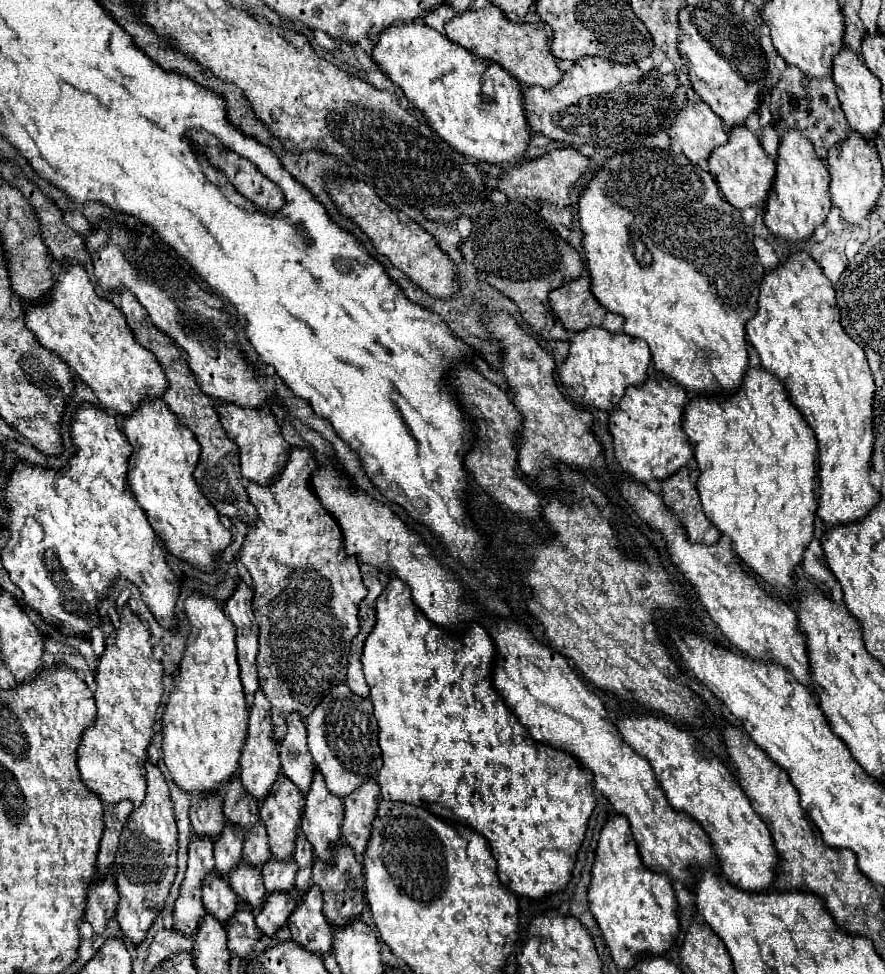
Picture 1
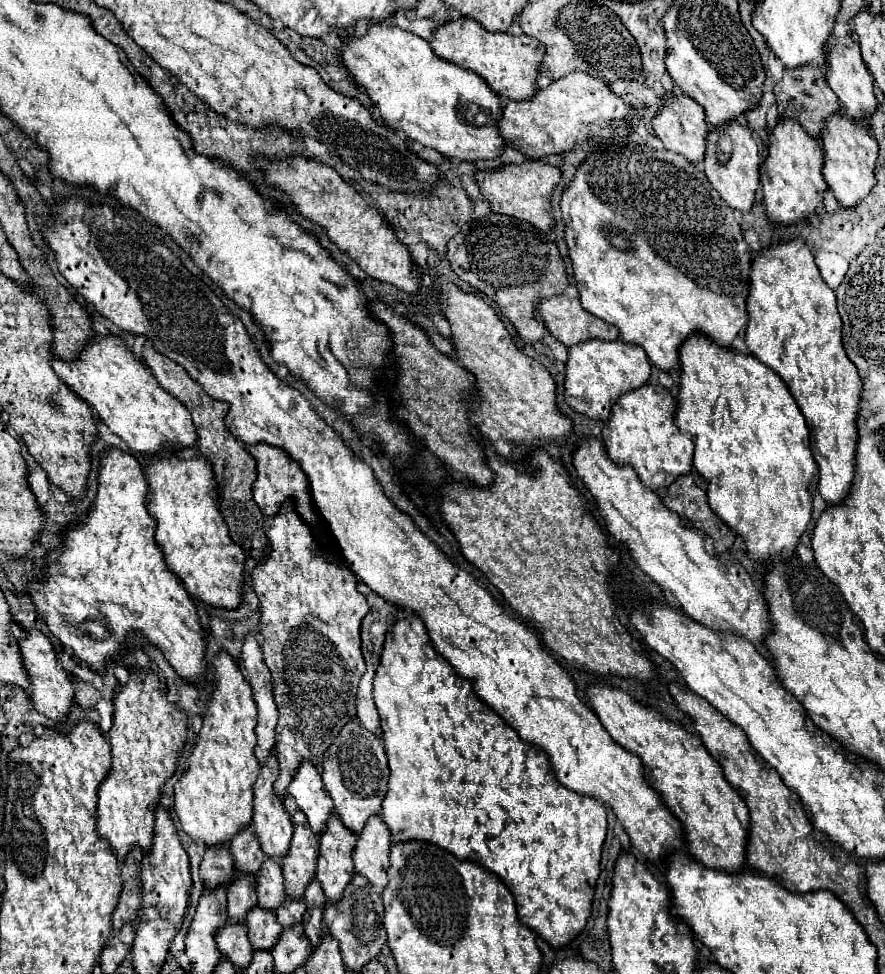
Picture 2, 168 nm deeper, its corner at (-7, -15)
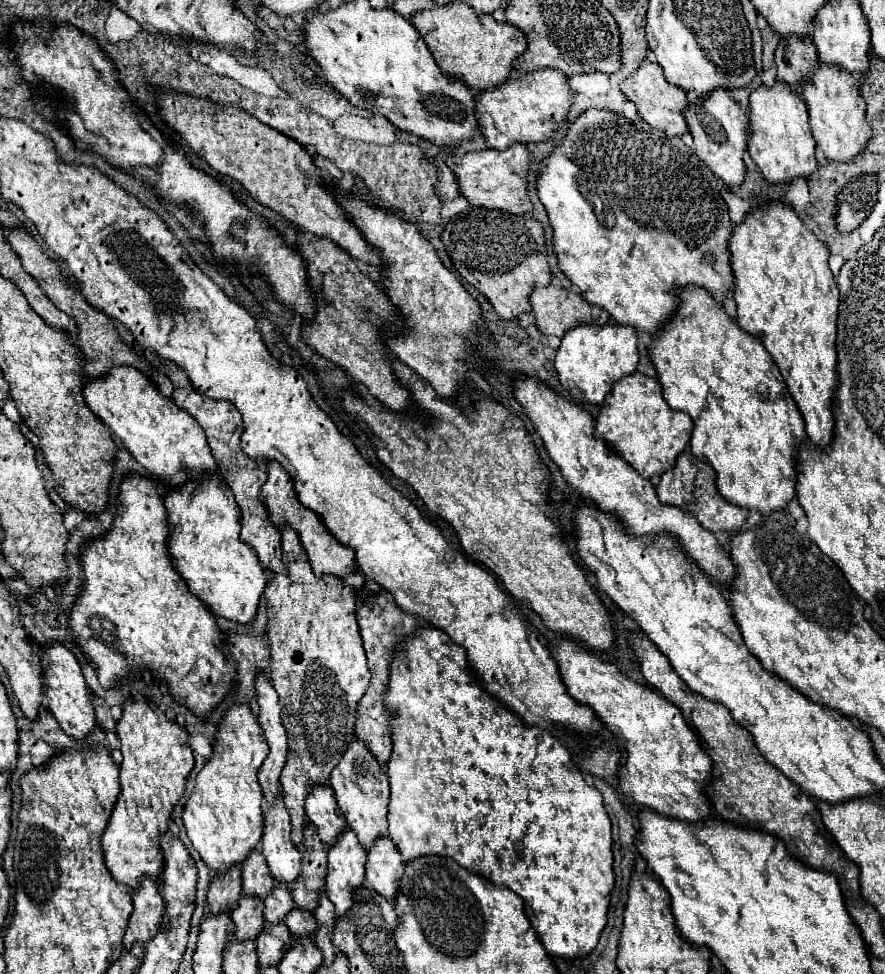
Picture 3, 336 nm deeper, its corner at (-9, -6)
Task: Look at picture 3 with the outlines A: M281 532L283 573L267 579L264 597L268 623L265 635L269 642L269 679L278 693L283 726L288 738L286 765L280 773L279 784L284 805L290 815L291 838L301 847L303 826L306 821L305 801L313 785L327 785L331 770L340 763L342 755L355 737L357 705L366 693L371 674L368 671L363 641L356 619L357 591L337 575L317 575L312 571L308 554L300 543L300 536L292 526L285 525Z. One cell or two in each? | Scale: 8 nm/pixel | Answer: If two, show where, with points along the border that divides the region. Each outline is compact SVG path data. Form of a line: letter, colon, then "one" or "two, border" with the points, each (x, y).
A: one

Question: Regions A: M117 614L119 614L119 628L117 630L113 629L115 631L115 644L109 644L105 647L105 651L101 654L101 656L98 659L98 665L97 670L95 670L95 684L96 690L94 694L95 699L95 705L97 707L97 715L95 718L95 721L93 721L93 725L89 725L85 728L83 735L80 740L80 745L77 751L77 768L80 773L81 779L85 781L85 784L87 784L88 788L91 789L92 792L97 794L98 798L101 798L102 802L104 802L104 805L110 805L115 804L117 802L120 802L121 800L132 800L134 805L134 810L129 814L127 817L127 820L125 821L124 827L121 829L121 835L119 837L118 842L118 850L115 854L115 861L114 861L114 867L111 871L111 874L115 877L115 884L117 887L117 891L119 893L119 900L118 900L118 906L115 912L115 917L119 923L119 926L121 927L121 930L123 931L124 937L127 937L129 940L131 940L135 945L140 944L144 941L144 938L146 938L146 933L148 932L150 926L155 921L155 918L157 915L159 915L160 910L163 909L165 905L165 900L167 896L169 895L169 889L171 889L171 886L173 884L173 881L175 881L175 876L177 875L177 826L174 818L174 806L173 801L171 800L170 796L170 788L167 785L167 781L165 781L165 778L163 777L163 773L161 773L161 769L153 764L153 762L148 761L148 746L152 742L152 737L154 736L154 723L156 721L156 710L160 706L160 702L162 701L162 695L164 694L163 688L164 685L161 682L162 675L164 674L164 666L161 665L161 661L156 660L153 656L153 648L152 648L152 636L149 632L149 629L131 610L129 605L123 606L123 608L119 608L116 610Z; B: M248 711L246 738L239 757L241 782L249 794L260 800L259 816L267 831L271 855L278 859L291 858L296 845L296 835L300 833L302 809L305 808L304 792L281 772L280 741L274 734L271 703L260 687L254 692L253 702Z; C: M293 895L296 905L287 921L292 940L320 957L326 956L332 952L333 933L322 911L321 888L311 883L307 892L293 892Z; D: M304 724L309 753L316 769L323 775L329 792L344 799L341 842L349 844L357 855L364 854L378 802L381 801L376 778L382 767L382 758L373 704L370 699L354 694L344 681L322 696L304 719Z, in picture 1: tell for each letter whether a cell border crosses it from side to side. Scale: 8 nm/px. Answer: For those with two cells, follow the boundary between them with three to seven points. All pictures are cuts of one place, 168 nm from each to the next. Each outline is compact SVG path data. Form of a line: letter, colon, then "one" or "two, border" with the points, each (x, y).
A: two, border (147, 760), (144, 763), (145, 795), (139, 805), (134, 807)
B: two, border (281, 772), (276, 776), (266, 796), (260, 801)
C: one
D: two, border (375, 779), (365, 779), (344, 799)

